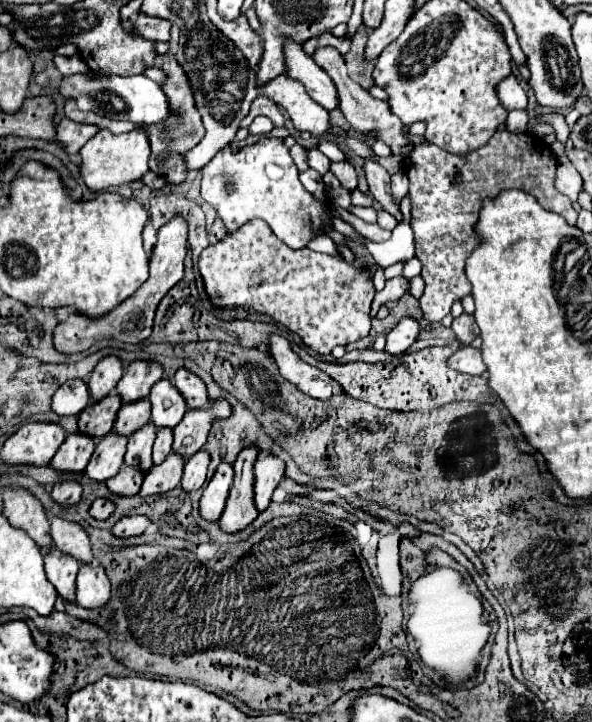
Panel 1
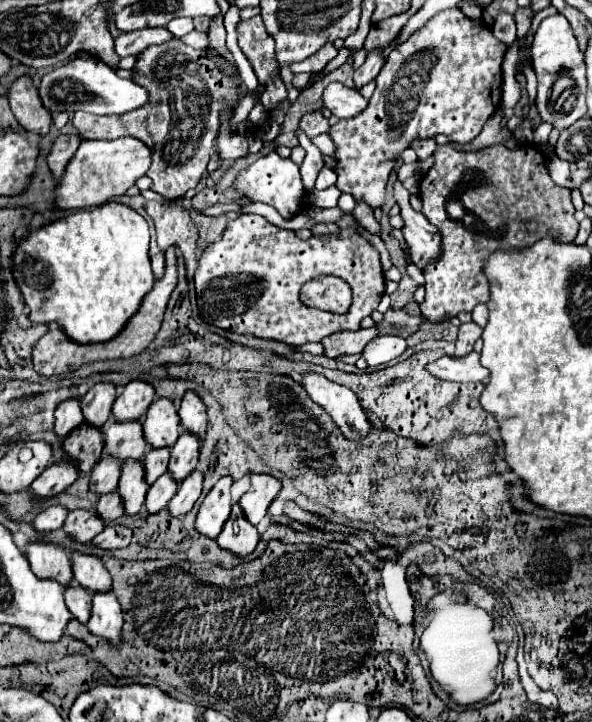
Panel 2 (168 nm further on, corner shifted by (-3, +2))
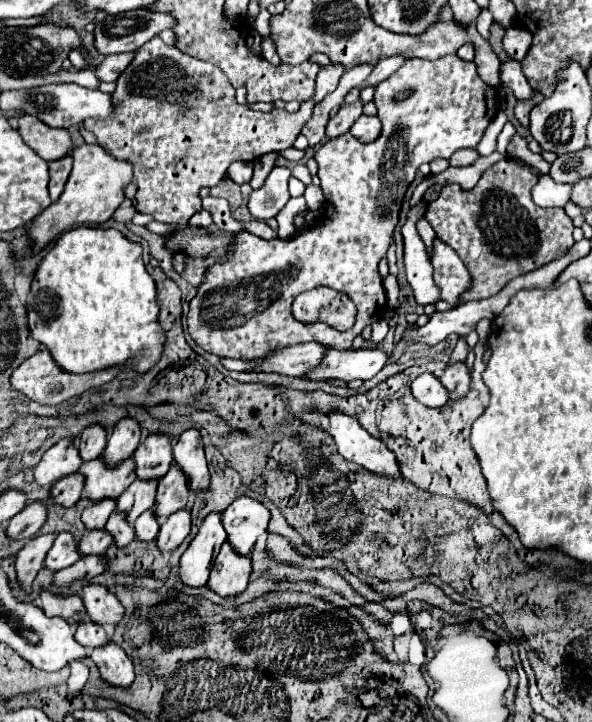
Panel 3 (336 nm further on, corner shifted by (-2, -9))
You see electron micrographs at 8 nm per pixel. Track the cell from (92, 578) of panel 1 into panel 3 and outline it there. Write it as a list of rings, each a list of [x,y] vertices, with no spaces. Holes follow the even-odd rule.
[[[113,642],[107,646],[95,648],[91,652],[91,660],[97,664],[101,678],[111,686],[129,688],[131,682],[135,680],[131,658]]]

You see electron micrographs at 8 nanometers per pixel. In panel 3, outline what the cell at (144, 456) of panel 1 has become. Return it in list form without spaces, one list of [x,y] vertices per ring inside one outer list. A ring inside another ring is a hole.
[[[115,512],[115,514],[107,520],[105,530],[113,536],[113,542],[117,544],[117,548],[125,548],[131,540],[135,540],[133,526],[127,524],[127,520],[125,520],[119,512]]]

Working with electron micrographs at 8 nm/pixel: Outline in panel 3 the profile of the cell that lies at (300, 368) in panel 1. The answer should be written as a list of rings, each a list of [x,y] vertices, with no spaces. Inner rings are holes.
[[[331,412],[329,434],[333,436],[339,454],[345,460],[359,464],[373,474],[381,474],[387,478],[401,478],[395,454],[383,442],[379,442],[367,430],[363,430],[357,418],[345,412]]]

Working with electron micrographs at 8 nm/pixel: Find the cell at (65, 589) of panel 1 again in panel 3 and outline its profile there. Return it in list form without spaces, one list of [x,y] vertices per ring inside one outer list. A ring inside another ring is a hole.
[[[83,622],[83,624],[77,624],[77,630],[75,630],[75,640],[79,644],[83,644],[85,648],[99,648],[103,644],[107,644],[107,634],[103,630],[103,626],[95,624],[95,622]]]

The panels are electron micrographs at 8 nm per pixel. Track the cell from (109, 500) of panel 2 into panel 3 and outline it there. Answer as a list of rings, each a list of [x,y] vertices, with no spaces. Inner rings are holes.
[[[91,530],[87,532],[87,536],[81,538],[81,542],[77,544],[77,550],[81,552],[81,556],[105,556],[109,544],[111,544],[111,536],[105,530]]]

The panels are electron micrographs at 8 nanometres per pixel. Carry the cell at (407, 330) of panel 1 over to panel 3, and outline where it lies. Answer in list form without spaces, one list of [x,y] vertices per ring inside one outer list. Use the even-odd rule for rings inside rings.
[[[329,350],[315,368],[309,368],[303,378],[331,382],[331,380],[369,380],[387,364],[387,354],[375,350]]]

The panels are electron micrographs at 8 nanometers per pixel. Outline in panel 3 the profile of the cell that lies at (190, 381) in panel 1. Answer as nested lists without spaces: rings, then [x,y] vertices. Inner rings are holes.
[[[187,430],[179,436],[173,448],[173,462],[181,472],[185,472],[189,490],[193,494],[209,488],[209,468],[203,452],[203,442],[197,430]]]

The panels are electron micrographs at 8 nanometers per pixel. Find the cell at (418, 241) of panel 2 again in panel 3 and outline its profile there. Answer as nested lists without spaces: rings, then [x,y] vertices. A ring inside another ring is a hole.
[[[435,238],[435,252],[431,264],[435,268],[433,278],[441,288],[443,300],[453,306],[459,306],[459,296],[467,292],[467,288],[471,288],[471,274],[463,266],[461,258],[455,250]]]

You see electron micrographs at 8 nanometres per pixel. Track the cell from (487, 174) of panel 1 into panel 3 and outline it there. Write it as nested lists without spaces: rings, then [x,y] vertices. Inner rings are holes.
[[[503,158],[481,176],[479,184],[473,190],[463,190],[459,184],[449,184],[441,190],[437,200],[427,204],[425,220],[433,226],[437,238],[449,244],[459,254],[473,276],[471,290],[463,294],[465,302],[495,296],[509,280],[537,270],[555,258],[561,258],[573,246],[573,224],[563,208],[539,208],[531,200],[531,188],[537,184],[537,180],[539,172],[535,172],[531,166]]]

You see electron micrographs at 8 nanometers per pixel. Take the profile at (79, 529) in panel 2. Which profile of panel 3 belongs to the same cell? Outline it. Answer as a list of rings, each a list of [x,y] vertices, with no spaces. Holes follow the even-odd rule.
[[[61,532],[61,534],[55,538],[51,550],[47,552],[47,558],[45,558],[45,564],[43,564],[43,566],[45,566],[47,570],[51,570],[51,572],[57,572],[57,570],[63,570],[63,568],[75,564],[79,558],[81,558],[81,556],[79,556],[79,552],[77,552],[77,542],[75,542],[73,534]]]

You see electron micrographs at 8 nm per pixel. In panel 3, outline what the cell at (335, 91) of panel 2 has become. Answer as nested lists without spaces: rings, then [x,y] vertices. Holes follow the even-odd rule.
[[[361,116],[349,130],[357,140],[361,142],[371,142],[371,140],[377,140],[379,138],[379,132],[381,132],[381,124],[379,124],[379,118],[377,116]]]

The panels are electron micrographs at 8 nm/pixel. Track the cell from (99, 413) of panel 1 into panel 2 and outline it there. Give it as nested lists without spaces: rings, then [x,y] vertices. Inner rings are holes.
[[[88,423],[76,427],[64,441],[64,451],[68,457],[76,459],[80,471],[90,473],[94,463],[100,459],[104,449],[104,433]]]

